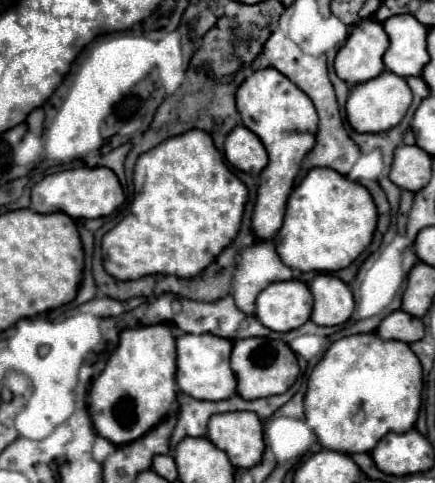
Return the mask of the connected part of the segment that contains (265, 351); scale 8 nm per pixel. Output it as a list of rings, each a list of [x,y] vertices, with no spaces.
[[[251,337],[245,341],[235,341],[231,353],[231,367],[239,381],[237,393],[245,399],[281,395],[295,383],[299,375],[297,357],[289,349],[289,345],[279,339],[267,339],[267,337]]]

